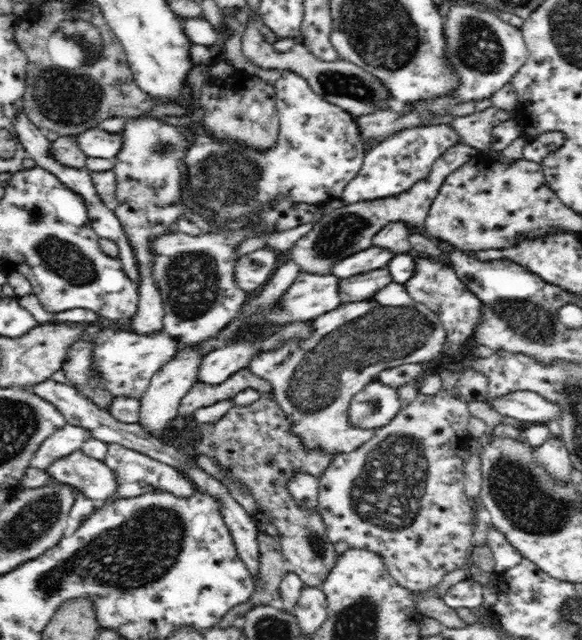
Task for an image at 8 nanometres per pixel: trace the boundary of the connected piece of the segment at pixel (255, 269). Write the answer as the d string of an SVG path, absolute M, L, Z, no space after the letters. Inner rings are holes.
M257 249L236 259L235 283L246 293L254 293L270 279L278 265L277 253L268 249Z

